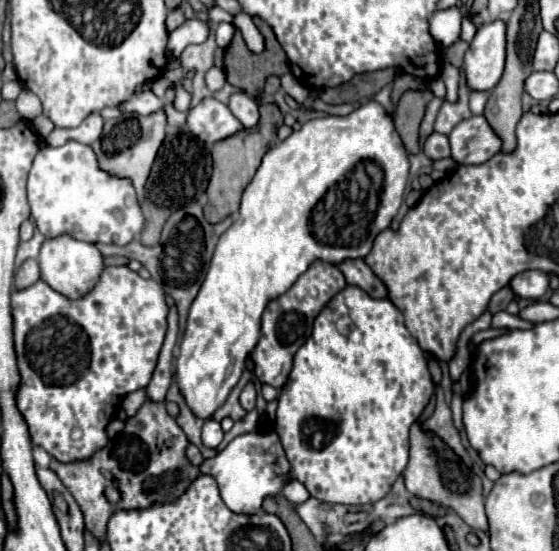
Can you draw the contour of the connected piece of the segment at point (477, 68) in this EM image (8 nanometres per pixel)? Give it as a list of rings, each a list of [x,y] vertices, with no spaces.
[[[503,19],[479,25],[463,65],[469,89],[491,91],[499,83],[505,65],[505,29]]]

